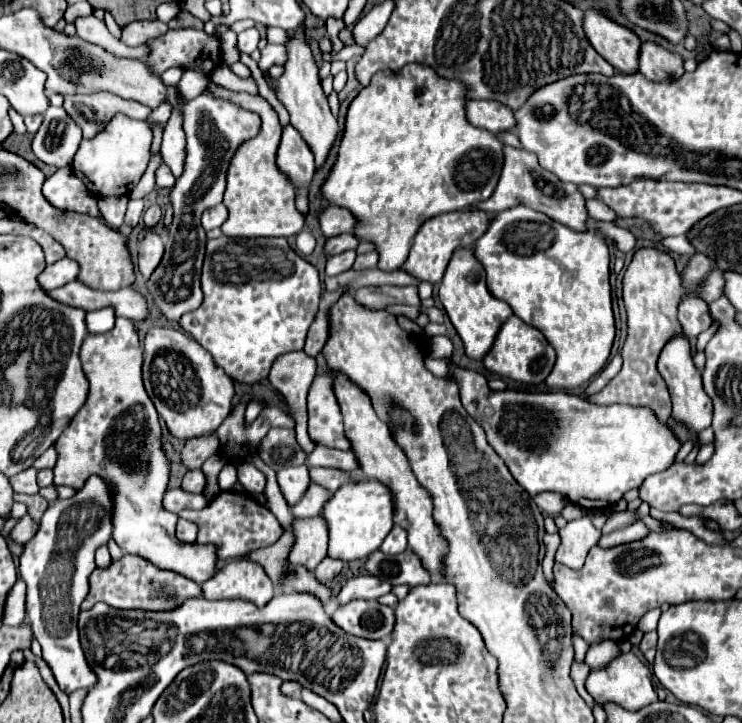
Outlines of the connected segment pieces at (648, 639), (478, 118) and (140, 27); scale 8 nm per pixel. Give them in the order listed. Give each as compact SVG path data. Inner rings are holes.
M655 631L645 633L645 635L643 635L643 641L641 641L641 645L639 645L639 649L641 649L641 653L645 655L647 663L653 663L655 647L657 647L657 633L655 633Z
M467 101L467 121L479 129L487 129L491 133L513 129L515 119L513 111L499 101Z
M155 19L155 21L133 21L133 23L129 23L129 25L123 27L121 41L125 45L129 45L129 47L139 47L147 39L151 39L155 35L161 35L167 29L169 27L165 23L161 23L159 19Z

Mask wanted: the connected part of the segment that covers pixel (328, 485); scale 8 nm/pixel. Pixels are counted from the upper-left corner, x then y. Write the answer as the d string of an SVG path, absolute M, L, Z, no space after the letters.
M311 467L309 473L311 473L311 481L325 487L327 491L335 491L349 479L349 473L339 469L329 469L329 467Z

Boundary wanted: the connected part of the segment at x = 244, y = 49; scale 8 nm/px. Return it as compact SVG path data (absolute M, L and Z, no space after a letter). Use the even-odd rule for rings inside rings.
M255 27L251 29L245 29L239 33L239 51L241 53L253 53L257 49L257 43L259 43L259 33Z

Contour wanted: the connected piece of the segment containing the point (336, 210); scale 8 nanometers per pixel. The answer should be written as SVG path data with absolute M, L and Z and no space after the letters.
M327 205L319 215L321 233L325 237L335 237L341 233L351 233L355 229L355 217L337 205Z

